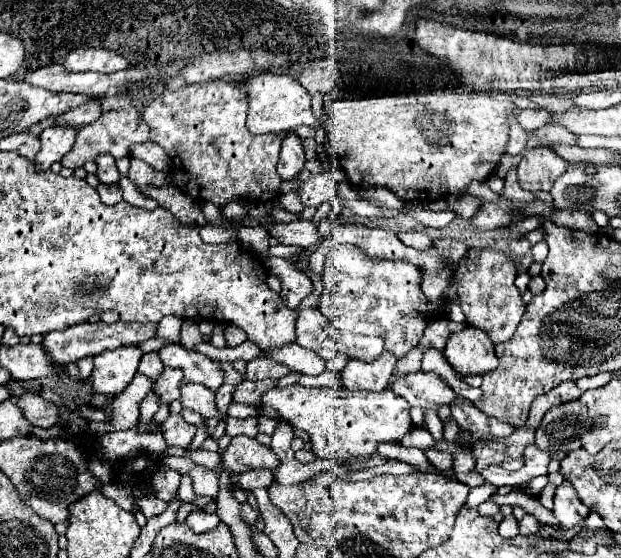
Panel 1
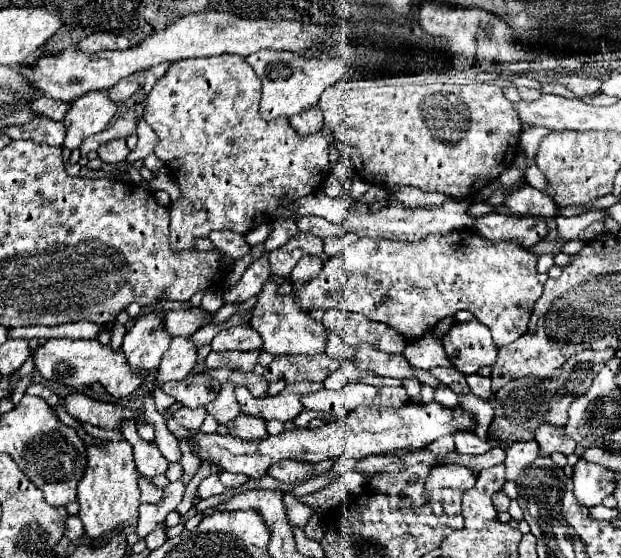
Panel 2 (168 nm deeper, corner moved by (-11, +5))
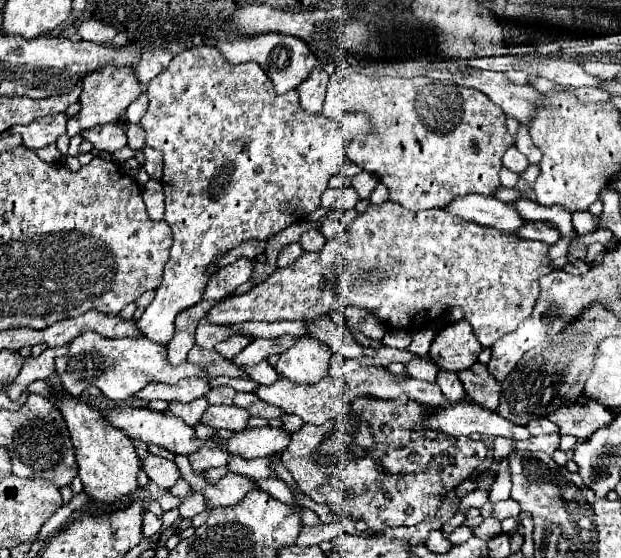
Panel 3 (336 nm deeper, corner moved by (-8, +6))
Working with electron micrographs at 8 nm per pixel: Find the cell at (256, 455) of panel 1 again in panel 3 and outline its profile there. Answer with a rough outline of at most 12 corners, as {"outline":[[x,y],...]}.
{"outline":[[209,406],[201,418],[213,428],[241,432],[249,412],[237,406]]}

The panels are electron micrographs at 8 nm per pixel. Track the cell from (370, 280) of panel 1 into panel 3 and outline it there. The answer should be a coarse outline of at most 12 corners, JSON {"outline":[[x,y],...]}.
{"outline":[[369,206],[347,234],[205,314],[361,306],[415,334],[459,306],[515,332],[543,242],[441,208]]}

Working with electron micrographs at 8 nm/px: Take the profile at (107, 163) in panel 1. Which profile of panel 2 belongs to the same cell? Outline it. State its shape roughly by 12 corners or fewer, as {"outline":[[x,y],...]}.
{"outline":[[112,139],[98,147],[106,163],[120,163],[130,149],[126,139]]}

